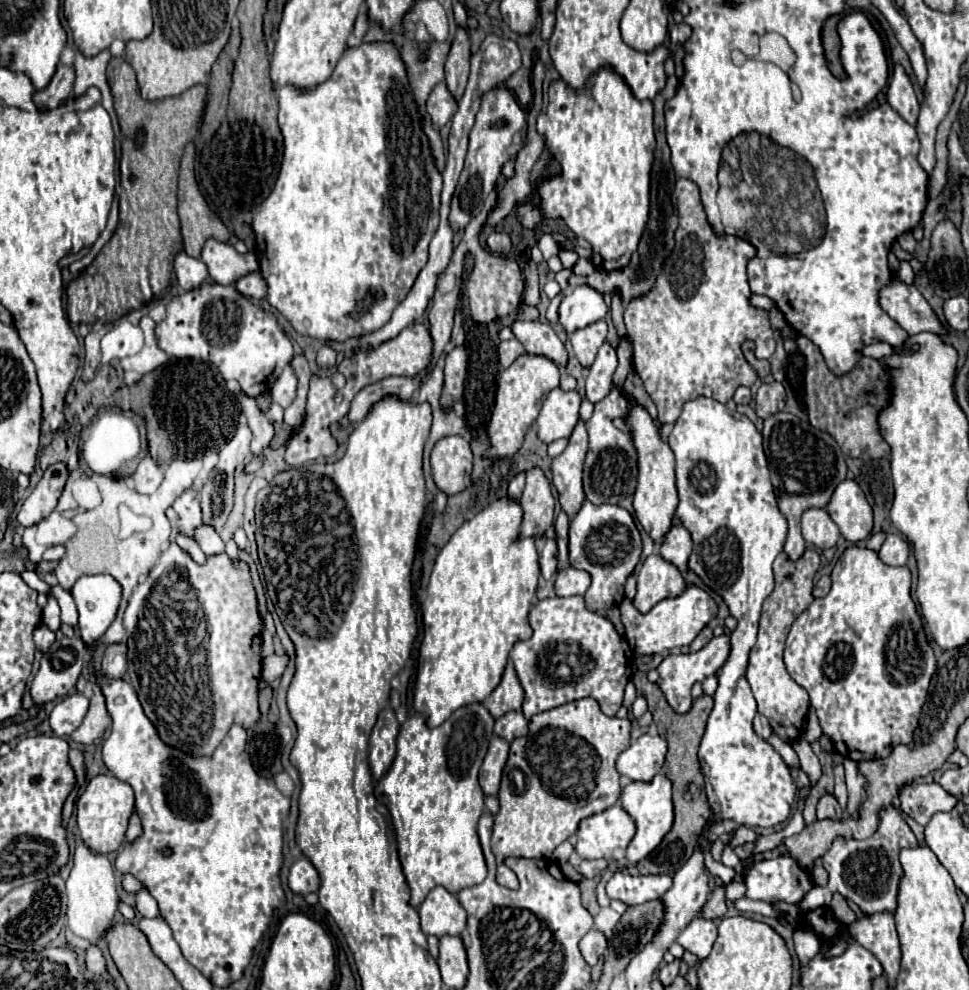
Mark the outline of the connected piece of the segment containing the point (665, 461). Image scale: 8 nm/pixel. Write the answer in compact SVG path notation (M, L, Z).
M629 398L629 408L627 414L623 418L615 418L615 426L623 432L631 434L633 446L637 450L637 490L635 490L635 498L633 498L633 508L637 514L637 520L641 522L641 526L647 530L647 534L659 544L665 536L665 532L671 526L671 518L675 514L677 508L677 490L675 490L675 458L673 452L669 448L669 444L661 438L659 428L655 424L655 420L649 416L649 412L645 410L645 406L641 406L639 402Z

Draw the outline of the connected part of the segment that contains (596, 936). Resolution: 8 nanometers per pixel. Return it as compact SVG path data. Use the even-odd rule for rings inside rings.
M595 928L589 930L585 934L585 938L581 940L581 954L583 954L583 958L585 958L585 962L589 966L595 966L597 964L599 956L603 956L605 948L607 948L607 938L605 938L605 934L601 934Z

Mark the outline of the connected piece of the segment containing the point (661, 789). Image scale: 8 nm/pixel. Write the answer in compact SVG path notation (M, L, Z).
M657 774L651 782L629 782L621 792L621 806L625 812L635 820L637 834L633 836L629 848L627 848L627 860L631 864L637 864L641 858L645 858L649 852L653 852L661 838L669 832L673 826L673 802L671 802L671 782Z

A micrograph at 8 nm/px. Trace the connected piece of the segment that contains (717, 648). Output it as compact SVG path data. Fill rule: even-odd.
M721 634L717 638L713 638L705 648L701 648L699 652L681 652L681 654L669 654L659 666L659 680L657 686L661 688L661 692L665 694L669 706L677 712L677 714L685 714L691 710L693 698L691 698L691 688L695 682L703 682L705 678L717 674L721 670L721 666L725 664L727 656L729 656L731 644L729 644L729 636Z

